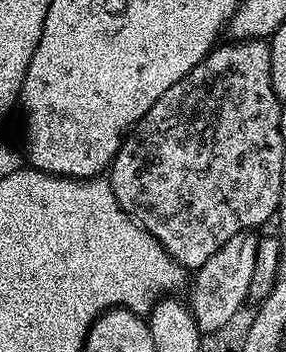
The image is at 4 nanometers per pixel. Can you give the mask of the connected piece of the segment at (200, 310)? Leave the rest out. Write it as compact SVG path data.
M254 231L232 235L232 239L228 239L228 243L224 243L224 247L220 247L220 251L216 251L216 255L193 274L194 287L190 291L188 308L203 335L221 334L232 315L247 304L259 240L259 234Z

